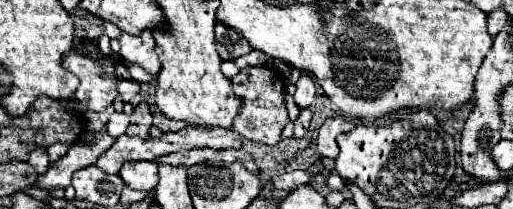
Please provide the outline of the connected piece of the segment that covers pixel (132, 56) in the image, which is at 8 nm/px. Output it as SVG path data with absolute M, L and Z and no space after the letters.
M143 31L141 35L121 35L121 59L129 63L139 63L149 75L157 75L161 71L159 57L155 53L155 39L151 31Z

